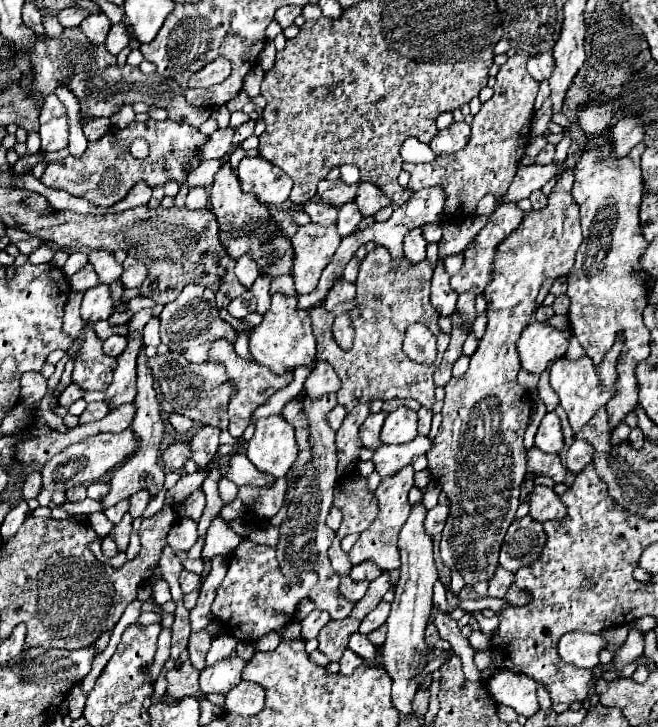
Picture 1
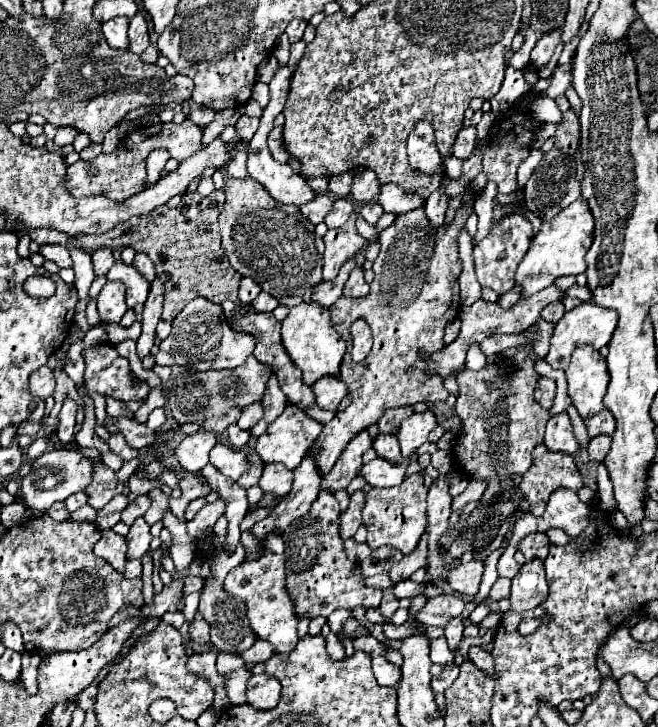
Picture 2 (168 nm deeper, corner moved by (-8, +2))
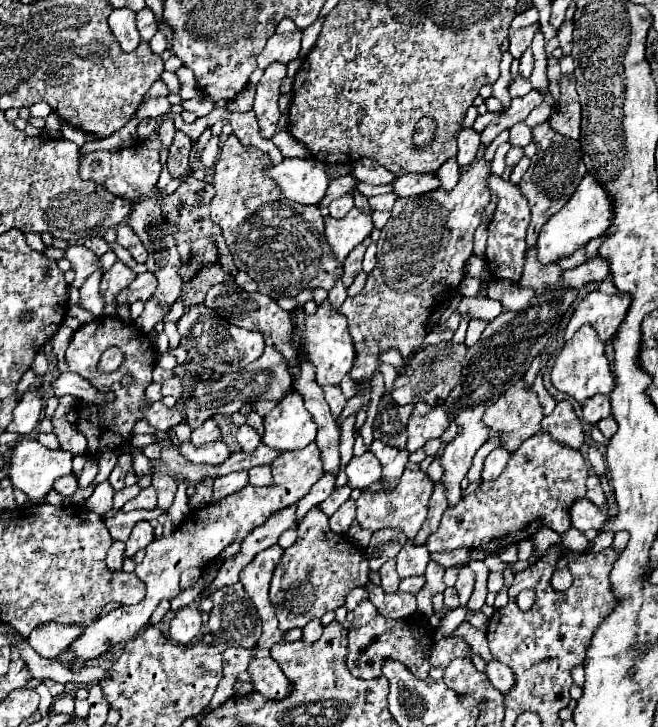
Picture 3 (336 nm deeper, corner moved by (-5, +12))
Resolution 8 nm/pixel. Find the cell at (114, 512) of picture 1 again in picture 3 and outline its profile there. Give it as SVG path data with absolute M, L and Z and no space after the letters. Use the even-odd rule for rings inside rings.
M149 486L149 488L143 488L139 492L139 496L135 496L133 500L129 500L121 510L123 512L129 512L129 510L135 510L135 508L145 508L145 510L153 510L157 506L157 496L155 496L155 488Z

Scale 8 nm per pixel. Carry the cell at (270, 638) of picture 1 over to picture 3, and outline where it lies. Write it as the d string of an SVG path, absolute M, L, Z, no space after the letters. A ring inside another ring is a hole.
M227 648L223 652L223 674L225 676L239 676L247 670L253 658L253 648Z

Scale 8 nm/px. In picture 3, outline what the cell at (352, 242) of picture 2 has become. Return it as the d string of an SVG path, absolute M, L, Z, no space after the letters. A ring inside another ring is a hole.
M353 208L345 218L325 218L325 238L333 250L337 262L343 262L347 254L359 246L373 230L373 220L369 214Z

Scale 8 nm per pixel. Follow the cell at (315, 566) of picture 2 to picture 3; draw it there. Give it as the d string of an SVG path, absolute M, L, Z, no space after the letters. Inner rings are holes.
M313 506L297 524L297 540L285 548L271 580L271 602L275 604L279 628L303 628L311 618L321 618L325 612L343 606L349 590L371 582L369 574L365 554L357 546L351 546L341 534L331 532L325 512Z

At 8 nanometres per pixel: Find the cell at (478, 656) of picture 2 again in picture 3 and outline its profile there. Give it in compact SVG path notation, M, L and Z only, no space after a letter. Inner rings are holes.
M489 660L487 662L487 668L485 668L485 674L489 678L489 682L499 690L499 692L509 692L511 690L511 684L513 684L513 672L511 668L507 668L503 662L499 660Z

